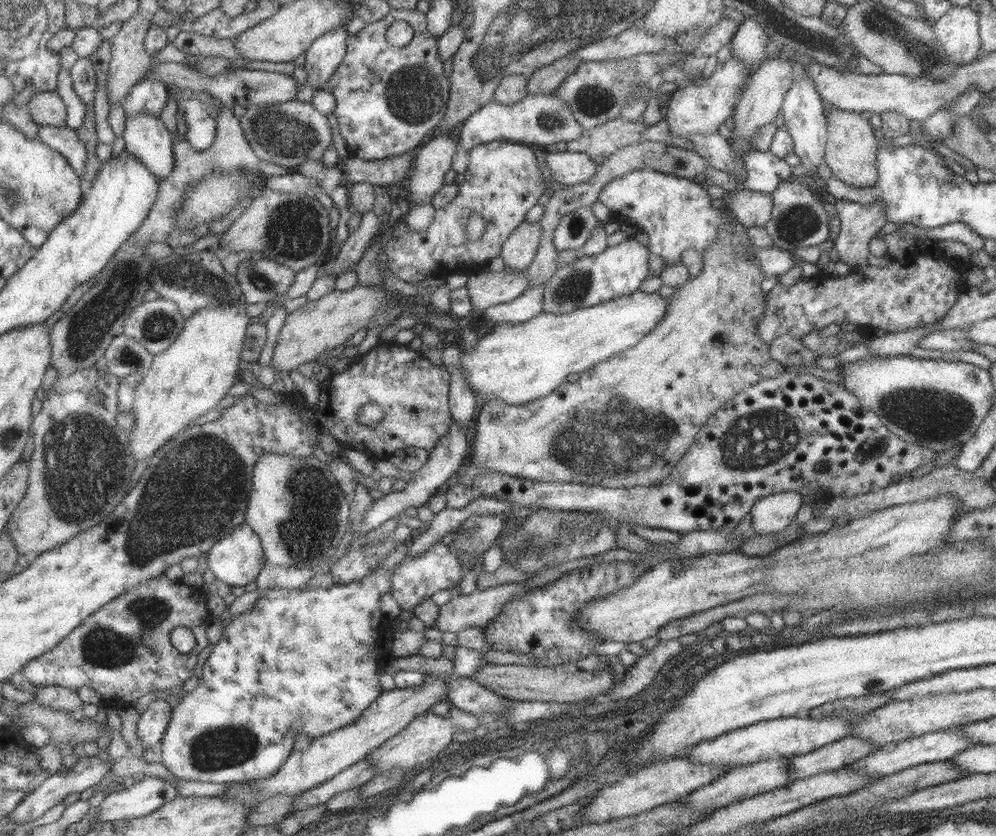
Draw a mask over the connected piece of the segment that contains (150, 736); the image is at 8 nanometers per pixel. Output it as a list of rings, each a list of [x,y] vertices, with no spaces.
[[[160,698],[142,712],[137,723],[137,738],[144,742],[144,747],[158,749],[172,716],[173,707]]]

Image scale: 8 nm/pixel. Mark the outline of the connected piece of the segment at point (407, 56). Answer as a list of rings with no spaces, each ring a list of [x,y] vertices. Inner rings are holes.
[[[392,9],[382,20],[367,23],[359,32],[349,35],[346,43],[342,63],[331,73],[325,89],[335,97],[332,114],[336,118],[339,134],[347,144],[348,156],[372,161],[413,151],[421,138],[442,121],[450,91],[450,82],[443,73],[438,55],[437,39],[430,33],[425,16],[416,9]],[[395,21],[405,21],[413,29],[413,36],[405,46],[387,42],[385,33]]]

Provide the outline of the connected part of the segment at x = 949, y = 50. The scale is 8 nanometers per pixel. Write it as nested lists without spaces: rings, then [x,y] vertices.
[[[952,6],[931,25],[936,39],[953,62],[963,65],[975,60],[980,51],[977,11],[968,6]]]

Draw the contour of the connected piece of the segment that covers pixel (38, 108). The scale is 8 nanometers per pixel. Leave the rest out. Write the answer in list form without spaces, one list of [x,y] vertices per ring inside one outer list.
[[[57,91],[35,93],[27,105],[37,124],[60,127],[68,124],[68,104]]]

